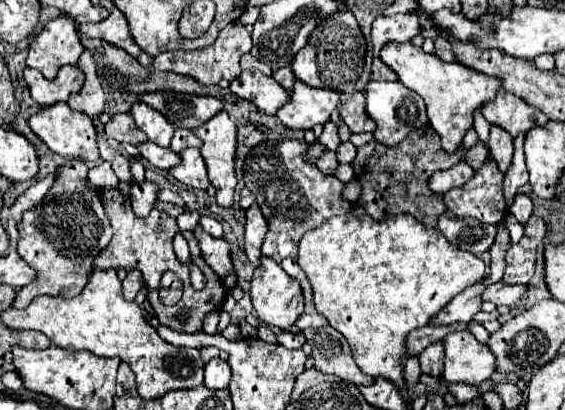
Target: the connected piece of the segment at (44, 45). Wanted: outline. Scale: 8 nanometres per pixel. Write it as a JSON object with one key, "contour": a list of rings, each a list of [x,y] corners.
{"contour":[[[56,18],[44,26],[44,30],[30,44],[26,64],[40,70],[48,80],[56,78],[58,70],[68,64],[76,64],[84,46],[76,34],[76,22],[72,18]]]}

